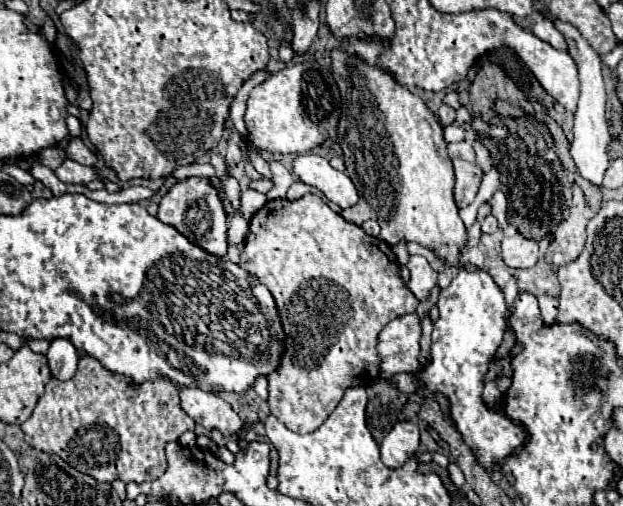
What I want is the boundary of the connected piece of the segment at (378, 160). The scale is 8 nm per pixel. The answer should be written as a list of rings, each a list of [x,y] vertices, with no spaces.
[[[341,48],[331,50],[333,74],[341,90],[341,118],[337,126],[337,144],[343,150],[345,174],[351,178],[359,192],[359,202],[351,208],[345,208],[341,216],[347,222],[361,226],[365,220],[373,218],[381,226],[379,238],[389,246],[399,240],[417,242],[433,250],[439,258],[461,266],[459,250],[467,240],[467,230],[459,218],[459,210],[453,200],[453,164],[447,156],[447,142],[443,140],[443,128],[439,126],[433,112],[425,102],[401,86],[387,68],[369,66],[353,54],[347,54]]]

